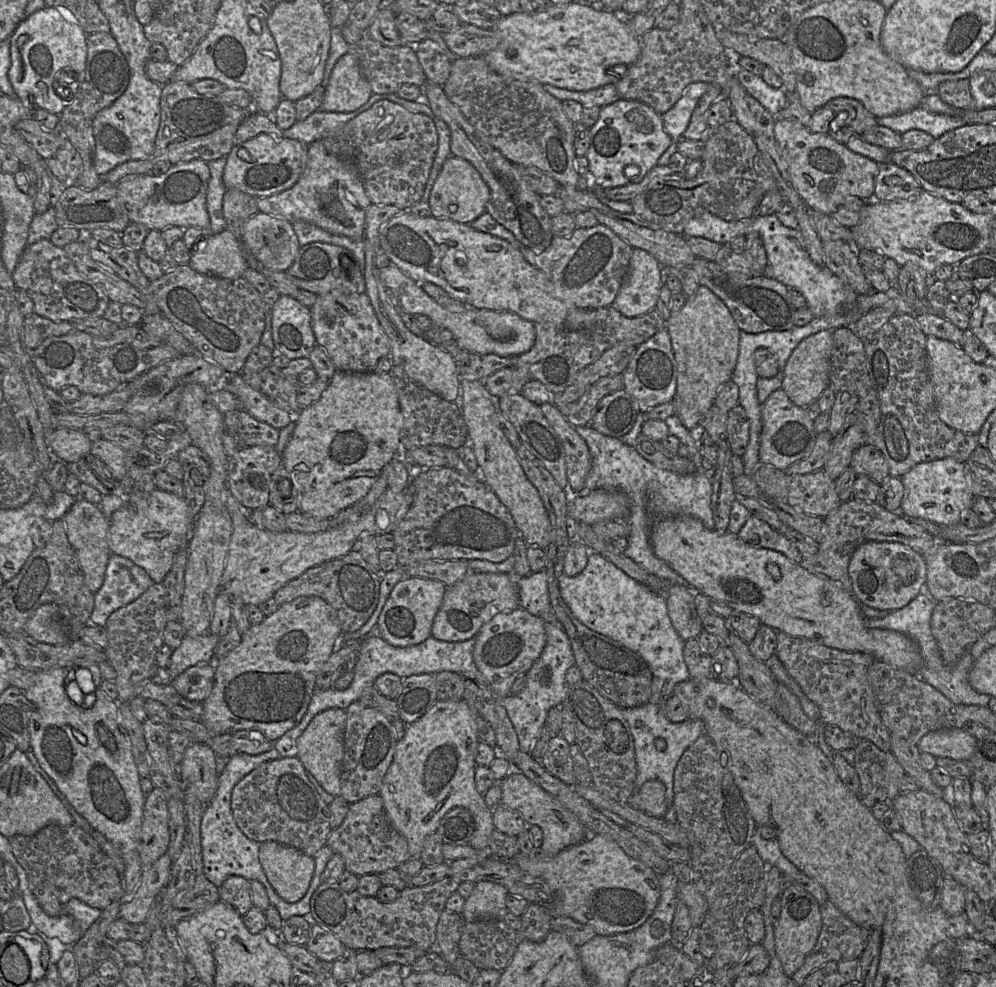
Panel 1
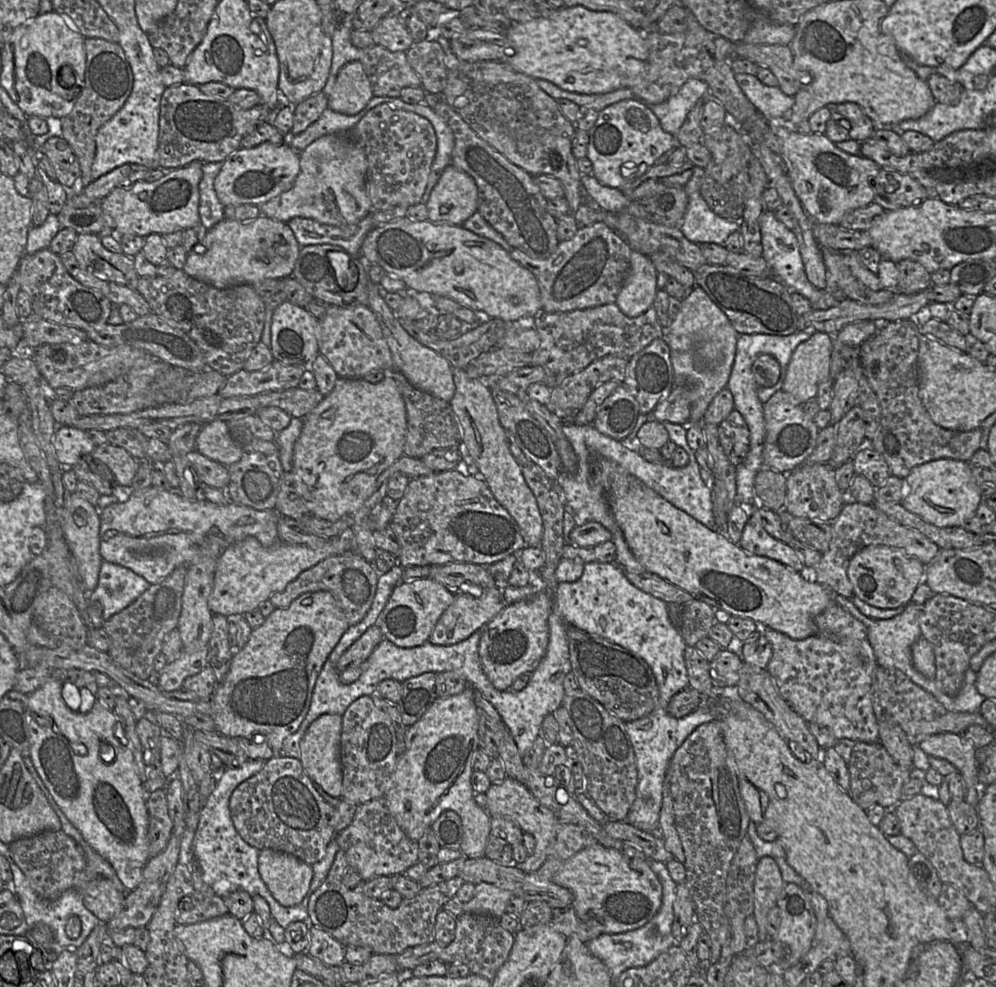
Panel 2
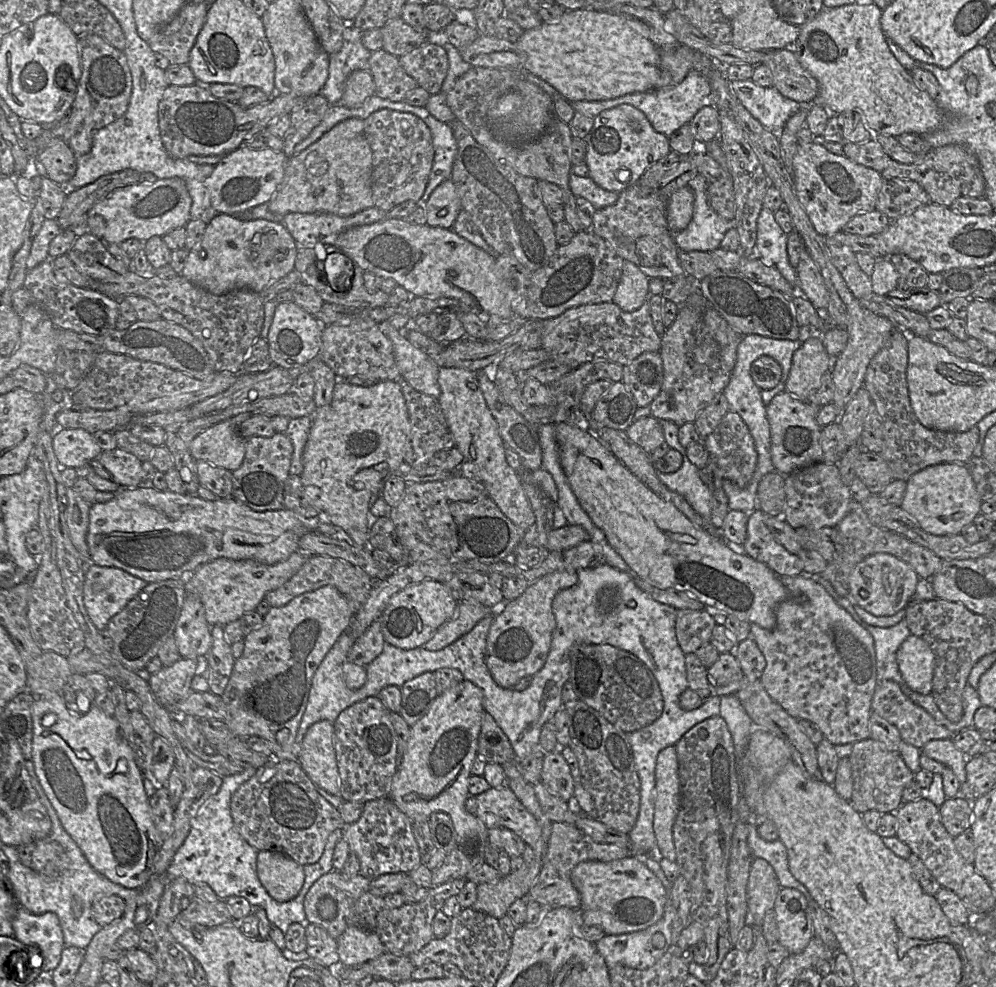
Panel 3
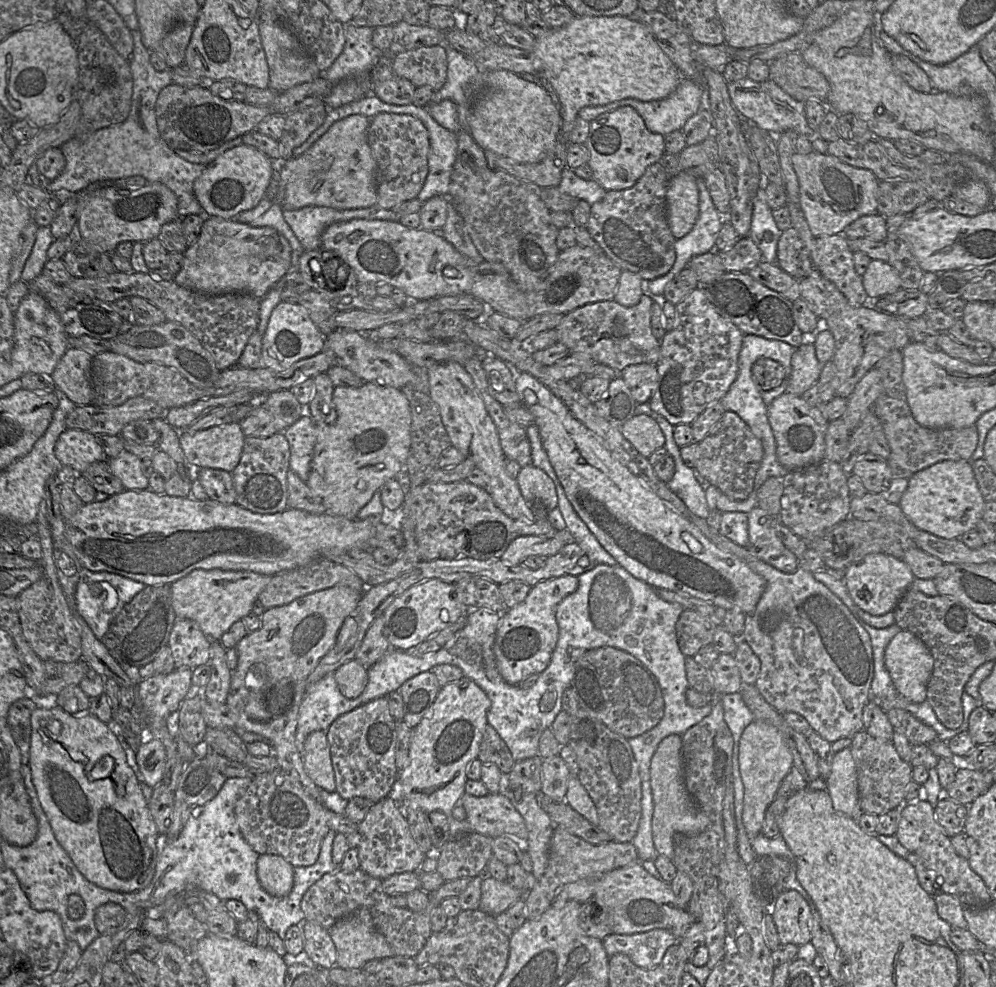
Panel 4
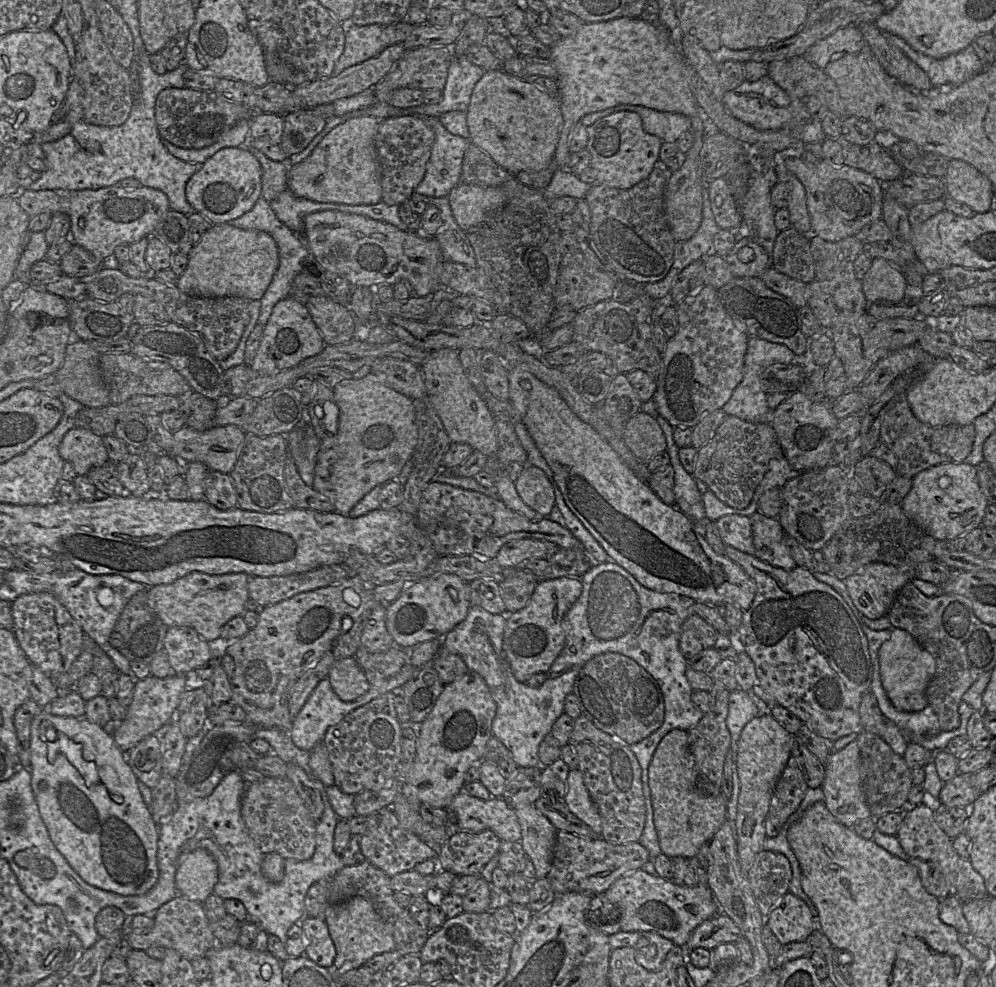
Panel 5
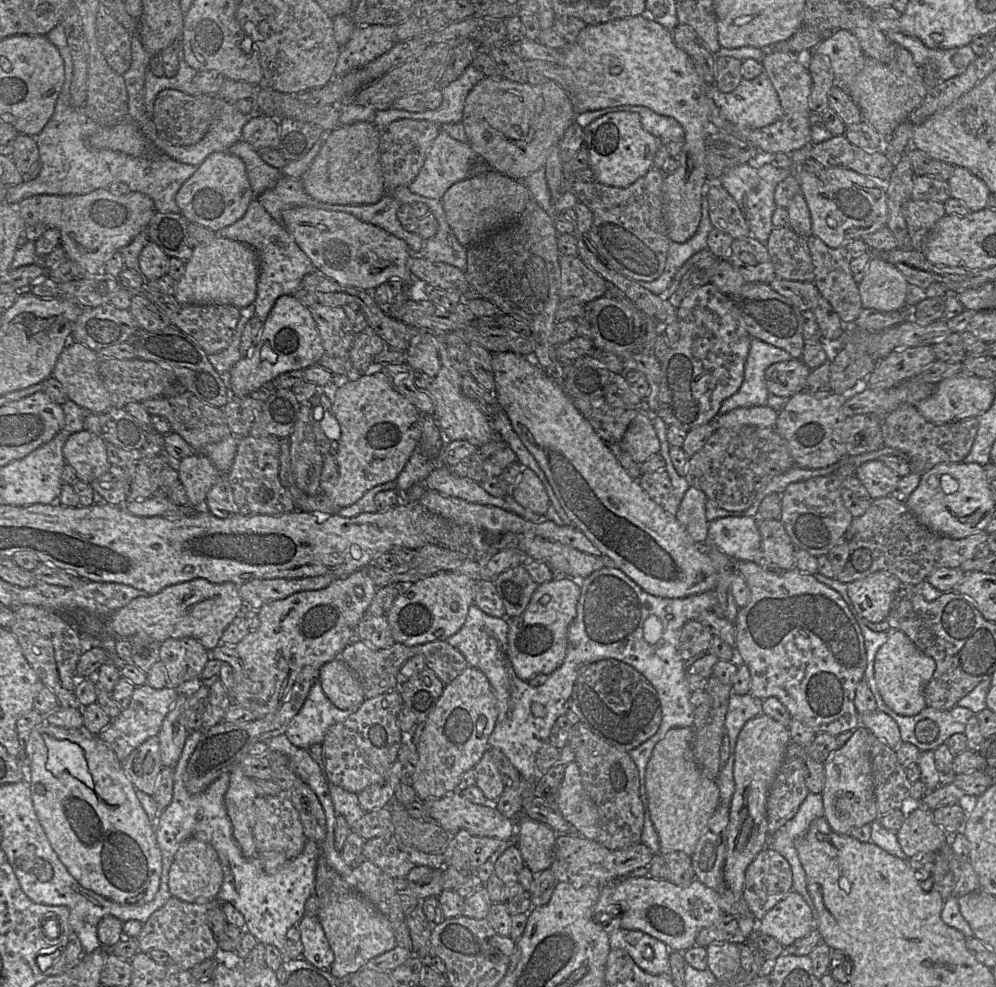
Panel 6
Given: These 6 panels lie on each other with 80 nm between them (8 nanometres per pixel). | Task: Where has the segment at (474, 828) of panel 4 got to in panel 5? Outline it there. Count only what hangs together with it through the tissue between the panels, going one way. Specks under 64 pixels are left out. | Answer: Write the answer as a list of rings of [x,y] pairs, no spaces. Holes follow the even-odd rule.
[[[463,787],[446,810],[456,813],[456,826],[460,831],[479,833],[489,830],[501,841],[521,840],[521,826],[516,812],[501,797],[481,800],[469,795]]]

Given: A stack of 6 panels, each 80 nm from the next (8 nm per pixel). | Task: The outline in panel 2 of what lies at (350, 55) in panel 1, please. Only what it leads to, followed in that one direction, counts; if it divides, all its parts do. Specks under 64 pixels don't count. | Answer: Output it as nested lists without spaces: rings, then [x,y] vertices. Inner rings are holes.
[[[359,60],[341,67],[331,94],[328,107],[336,112],[353,115],[360,112],[373,97],[371,84]]]

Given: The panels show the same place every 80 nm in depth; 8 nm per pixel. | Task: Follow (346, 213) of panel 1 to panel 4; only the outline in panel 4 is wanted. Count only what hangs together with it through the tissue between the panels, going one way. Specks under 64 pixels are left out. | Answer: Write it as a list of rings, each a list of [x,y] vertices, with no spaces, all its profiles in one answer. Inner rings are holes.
[[[350,115],[335,122],[307,151],[280,163],[280,187],[277,202],[285,210],[323,206],[339,210],[368,208],[377,204],[376,161],[369,146],[367,130],[370,118]]]

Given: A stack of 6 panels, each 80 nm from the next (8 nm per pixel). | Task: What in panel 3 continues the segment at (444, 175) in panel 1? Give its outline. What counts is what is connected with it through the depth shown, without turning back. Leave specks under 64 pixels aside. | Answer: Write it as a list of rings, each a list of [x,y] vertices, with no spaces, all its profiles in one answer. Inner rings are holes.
[[[447,179],[433,190],[425,205],[426,224],[432,227],[452,228],[458,214],[462,210],[461,200],[454,183]],[[441,209],[446,210],[443,217],[439,217]]]

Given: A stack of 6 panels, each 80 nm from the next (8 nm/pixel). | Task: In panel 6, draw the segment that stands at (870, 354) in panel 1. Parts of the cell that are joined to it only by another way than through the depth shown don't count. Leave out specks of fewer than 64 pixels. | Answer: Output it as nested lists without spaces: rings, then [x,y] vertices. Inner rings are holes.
[[[901,404],[885,415],[881,424],[884,446],[896,448],[909,457],[911,472],[922,474],[945,462],[961,463],[970,452],[978,429],[976,417],[944,424],[926,420],[915,405]]]

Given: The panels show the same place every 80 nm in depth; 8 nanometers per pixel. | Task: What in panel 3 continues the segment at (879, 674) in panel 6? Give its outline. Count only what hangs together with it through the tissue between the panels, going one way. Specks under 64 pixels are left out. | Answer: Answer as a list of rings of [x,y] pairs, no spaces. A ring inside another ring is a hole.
[[[910,634],[897,651],[897,662],[910,689],[923,695],[931,693],[934,654],[922,638]]]

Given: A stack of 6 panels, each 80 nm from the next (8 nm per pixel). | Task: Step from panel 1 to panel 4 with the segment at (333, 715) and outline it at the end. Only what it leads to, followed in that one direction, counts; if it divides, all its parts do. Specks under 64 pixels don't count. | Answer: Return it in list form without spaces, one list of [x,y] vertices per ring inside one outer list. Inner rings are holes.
[[[314,731],[304,742],[302,753],[307,775],[321,790],[336,791],[336,781],[332,766],[327,731]]]

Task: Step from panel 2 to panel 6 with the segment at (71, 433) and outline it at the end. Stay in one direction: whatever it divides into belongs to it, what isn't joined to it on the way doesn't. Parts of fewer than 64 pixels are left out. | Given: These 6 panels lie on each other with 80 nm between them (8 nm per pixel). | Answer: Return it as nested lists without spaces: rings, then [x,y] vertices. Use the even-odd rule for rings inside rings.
[[[89,430],[71,434],[63,446],[63,456],[79,480],[91,484],[112,465],[108,460],[107,442]]]

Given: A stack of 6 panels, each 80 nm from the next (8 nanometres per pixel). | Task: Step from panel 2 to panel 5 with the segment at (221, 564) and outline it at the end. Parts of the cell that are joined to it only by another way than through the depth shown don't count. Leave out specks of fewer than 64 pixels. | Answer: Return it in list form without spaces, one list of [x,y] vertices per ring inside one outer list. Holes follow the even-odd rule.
[[[195,571],[171,584],[149,588],[148,604],[168,627],[193,628],[202,639],[217,645],[224,625],[244,614],[245,604],[249,600],[250,579],[251,577],[245,573],[209,575]]]

